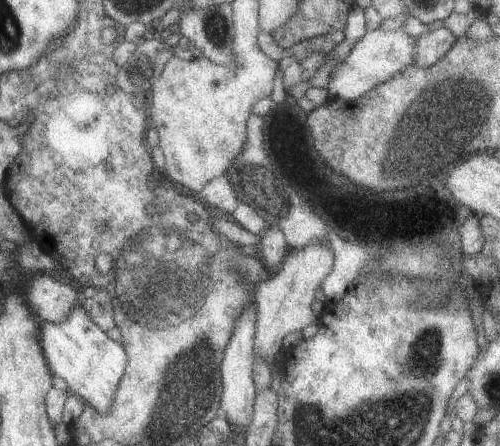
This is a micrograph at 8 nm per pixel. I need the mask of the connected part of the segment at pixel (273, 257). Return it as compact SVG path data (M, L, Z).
M267 226L267 230L263 230L259 234L257 255L261 264L269 272L272 273L277 270L288 250L289 246L286 244L285 238L277 226Z

